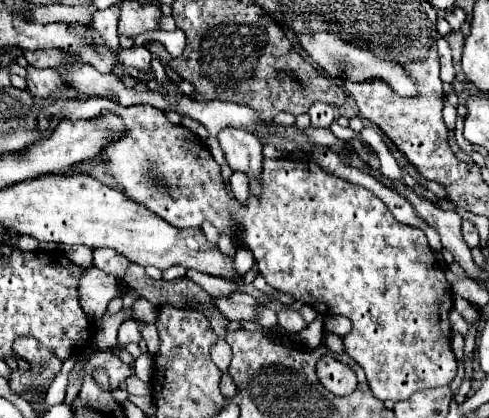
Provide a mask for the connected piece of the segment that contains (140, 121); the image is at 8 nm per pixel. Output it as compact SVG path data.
M104 97L56 99L56 115L62 115L66 121L100 119L106 109L114 111L126 125L126 133L112 139L102 151L106 173L116 179L120 191L178 229L200 229L204 221L210 221L220 235L238 237L240 243L250 247L270 287L292 295L300 303L312 305L322 315L348 317L352 331L342 339L344 351L364 367L374 397L402 401L412 391L452 383L456 377L456 357L450 347L452 329L448 323L452 289L422 229L396 221L386 203L372 195L372 191L326 173L312 159L264 159L260 175L262 195L256 197L250 193L248 201L240 203L224 183L220 165L212 153L190 129L170 123L164 111L152 105L122 107Z

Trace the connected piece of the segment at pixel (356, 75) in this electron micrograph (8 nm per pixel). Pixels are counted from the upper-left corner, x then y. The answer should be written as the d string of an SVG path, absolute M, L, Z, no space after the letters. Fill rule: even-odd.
M316 33L316 35L300 35L300 45L310 53L310 57L330 75L330 77L348 77L352 81L366 81L366 79L384 79L398 95L412 97L416 95L416 85L412 79L404 73L404 69L398 63L392 63L390 59L378 59L370 51L362 51L346 41L342 41L338 35L332 33Z

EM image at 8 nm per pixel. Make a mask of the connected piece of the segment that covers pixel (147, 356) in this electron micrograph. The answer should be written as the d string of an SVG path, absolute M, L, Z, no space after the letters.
M142 351L140 355L138 355L138 359L136 359L136 363L134 363L134 369L136 369L136 375L138 375L138 379L142 379L144 383L150 379L150 371L152 371L152 353L148 353L148 351Z

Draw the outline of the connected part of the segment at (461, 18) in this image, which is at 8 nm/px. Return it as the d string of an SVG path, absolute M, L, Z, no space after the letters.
M452 7L452 9L446 11L446 17L444 17L444 19L450 23L450 27L452 27L454 31L460 31L462 23L466 21L466 13L464 13L464 9L460 9L460 7Z

